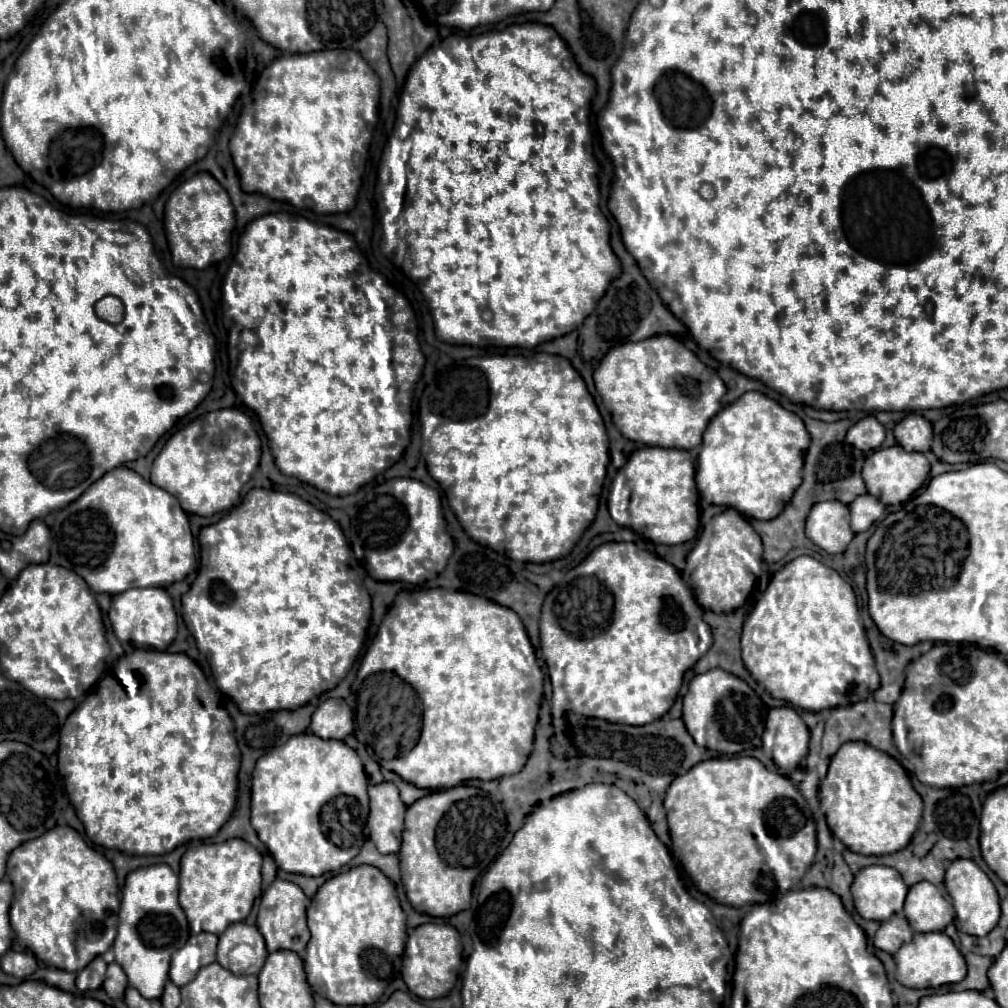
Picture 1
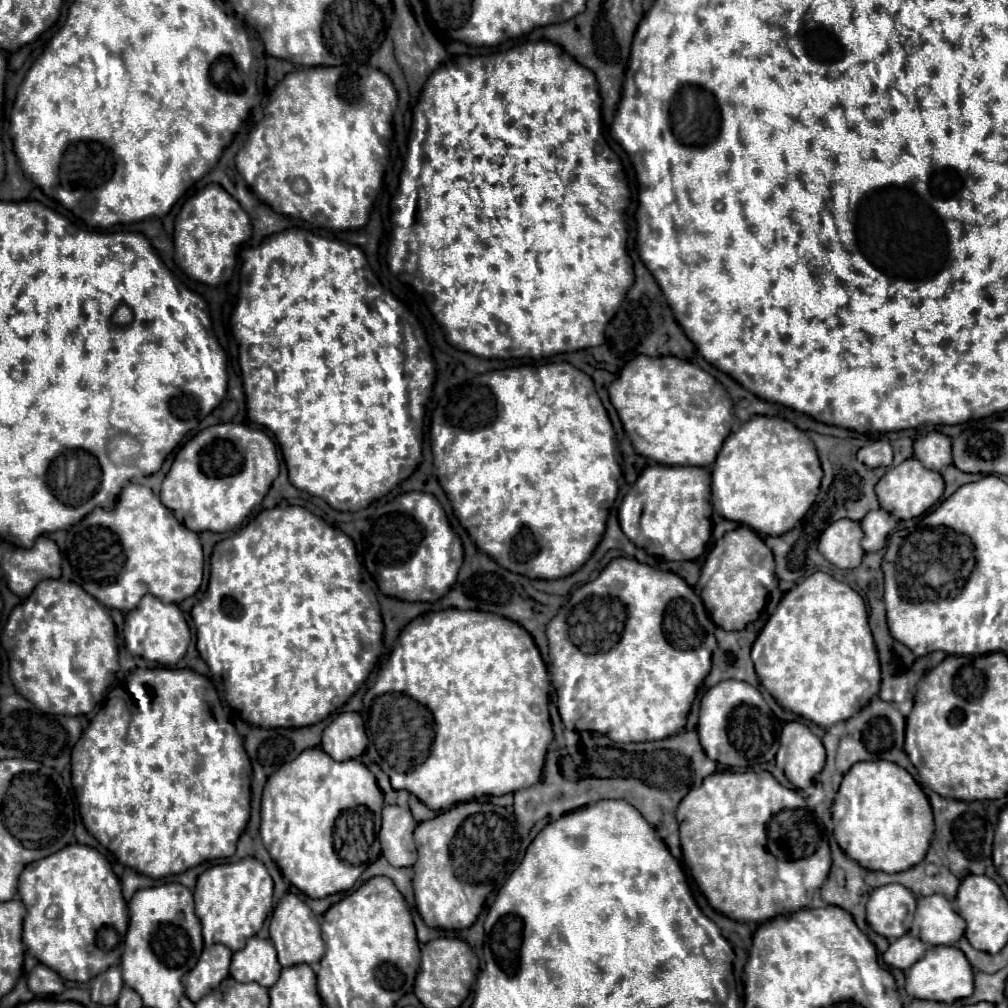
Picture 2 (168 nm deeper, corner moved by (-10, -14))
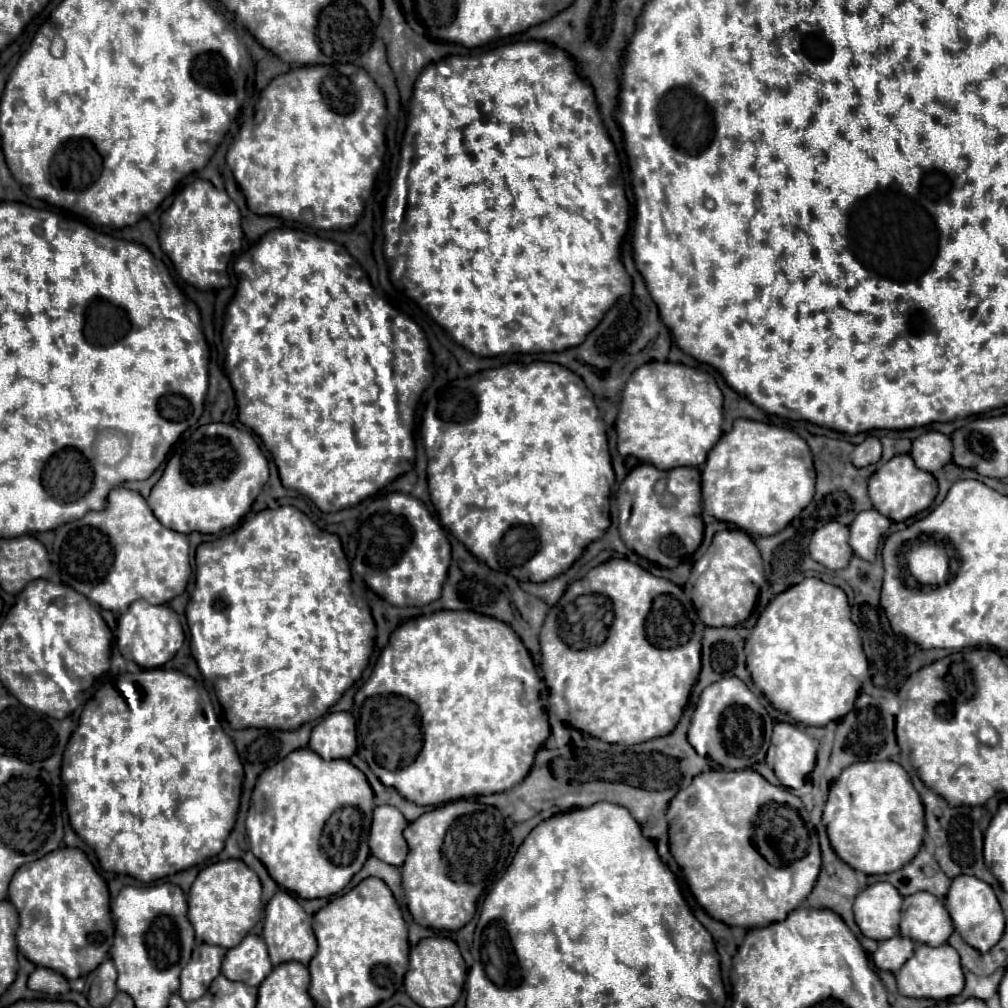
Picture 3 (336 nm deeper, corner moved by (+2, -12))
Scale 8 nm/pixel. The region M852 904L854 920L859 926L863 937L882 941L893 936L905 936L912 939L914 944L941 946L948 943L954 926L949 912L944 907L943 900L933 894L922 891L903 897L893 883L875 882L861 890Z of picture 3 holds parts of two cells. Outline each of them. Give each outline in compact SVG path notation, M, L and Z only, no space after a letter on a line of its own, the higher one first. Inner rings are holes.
M875 882L861 890L852 904L863 937L882 941L900 933L904 897L893 883Z
M922 891L904 897L904 905L900 919L900 935L912 939L914 944L928 944L941 946L948 943L954 926L949 912L944 907L943 900L937 899L933 894Z

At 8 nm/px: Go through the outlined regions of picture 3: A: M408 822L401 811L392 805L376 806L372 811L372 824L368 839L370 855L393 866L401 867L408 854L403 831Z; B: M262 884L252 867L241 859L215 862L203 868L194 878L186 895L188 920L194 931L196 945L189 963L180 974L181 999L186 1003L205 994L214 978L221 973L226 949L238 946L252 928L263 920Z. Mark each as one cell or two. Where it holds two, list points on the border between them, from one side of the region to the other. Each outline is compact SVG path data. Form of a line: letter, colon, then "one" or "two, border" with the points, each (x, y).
A: one
B: two, border (197, 944), (204, 942), (216, 944), (221, 945), (225, 949)

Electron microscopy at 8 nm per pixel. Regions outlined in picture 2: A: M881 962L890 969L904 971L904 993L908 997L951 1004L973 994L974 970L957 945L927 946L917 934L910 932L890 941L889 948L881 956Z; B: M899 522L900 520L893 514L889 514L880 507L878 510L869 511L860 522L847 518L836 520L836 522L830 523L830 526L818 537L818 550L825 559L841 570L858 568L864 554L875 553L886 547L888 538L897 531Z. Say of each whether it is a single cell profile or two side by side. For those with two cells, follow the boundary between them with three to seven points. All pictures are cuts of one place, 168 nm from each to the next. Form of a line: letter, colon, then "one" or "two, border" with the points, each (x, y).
A: two, border (927, 946), (925, 953), (904, 971)
B: two, border (860, 522), (859, 525), (863, 532), (860, 545), (865, 553)

